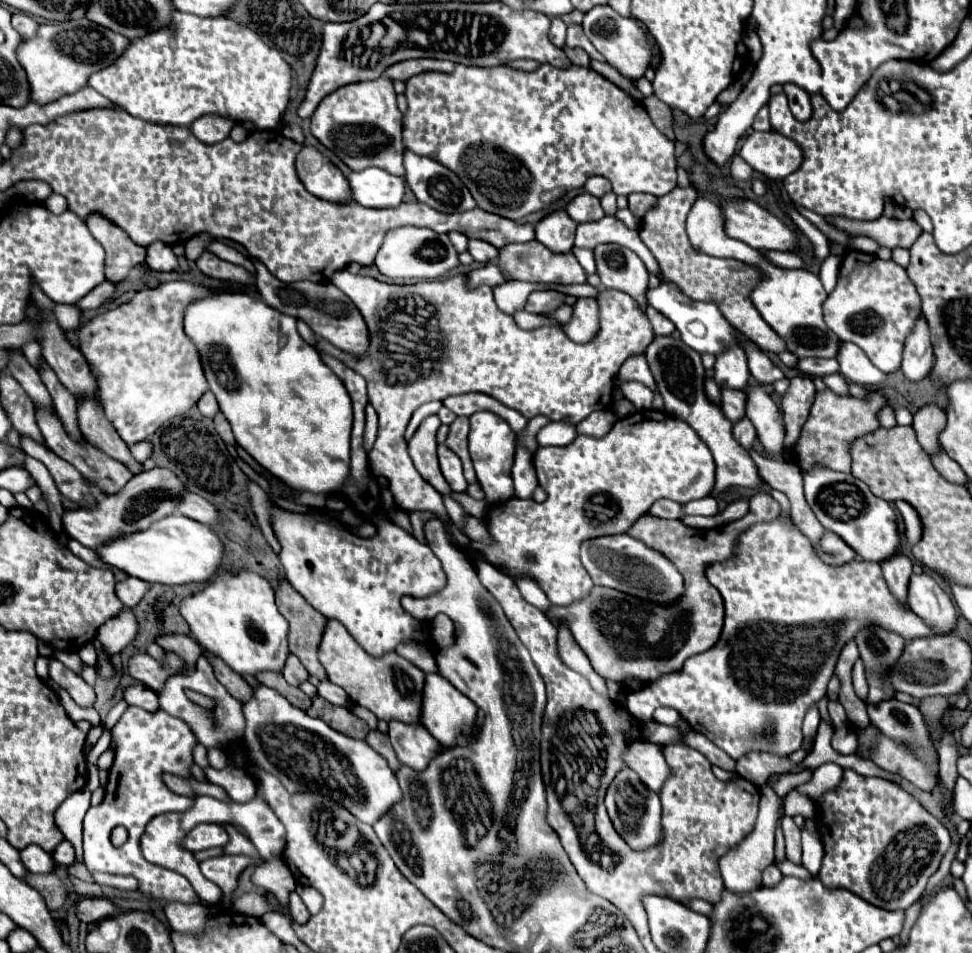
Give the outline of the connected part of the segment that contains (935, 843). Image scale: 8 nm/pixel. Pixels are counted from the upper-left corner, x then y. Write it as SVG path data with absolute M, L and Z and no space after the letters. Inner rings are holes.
M844 771L836 791L818 799L818 831L824 843L824 861L818 879L826 889L846 889L882 909L908 909L924 891L930 875L936 873L952 839L948 829L930 815L910 793L892 781L880 777L862 777L854 771Z

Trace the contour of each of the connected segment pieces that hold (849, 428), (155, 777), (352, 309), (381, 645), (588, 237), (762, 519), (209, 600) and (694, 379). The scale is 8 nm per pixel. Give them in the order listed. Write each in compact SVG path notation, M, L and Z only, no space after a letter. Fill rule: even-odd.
M824 391L816 395L816 401L812 405L810 417L802 429L802 437L794 449L796 459L804 469L812 467L814 463L826 465L834 471L844 471L850 473L850 453L848 453L848 443L854 441L860 435L866 435L874 431L878 425L876 421L876 411L884 407L886 401L878 393L870 395L870 401L860 401L856 397L838 397L832 391Z
M128 707L124 711L112 729L110 751L114 751L114 763L108 771L110 777L106 789L114 791L114 799L104 799L100 805L90 807L84 817L84 863L90 873L100 871L110 875L132 875L138 881L138 891L162 907L168 903L202 903L184 875L146 861L140 849L140 837L152 817L166 811L188 811L194 807L196 797L172 793L162 775L170 773L192 779L190 767L194 765L192 751L196 745L198 739L192 729L182 719L176 719L162 709L150 713L140 707ZM116 825L124 825L128 829L128 841L122 847L114 847L110 843L110 833Z
M254 261L256 267L256 287L260 297L274 307L280 313L288 313L292 317L300 317L310 325L310 329L330 341L334 347L352 353L352 355L364 355L370 347L370 331L368 325L364 323L364 317L360 315L358 307L332 283L306 283L306 281L296 281L296 283L282 283L276 277L272 277L264 263Z
M274 511L272 525L274 525L274 533L278 541L282 543L280 561L284 565L290 585L326 619L340 621L366 653L374 657L382 657L394 651L400 643L414 641L414 643L426 645L436 655L434 641L430 637L430 623L412 617L400 605L402 595L430 597L430 595L440 593L446 585L442 563L436 559L436 555L432 553L428 545L418 543L414 535L410 535L406 529L390 521L378 523L378 535L370 539L350 535L350 531L342 531L332 525L318 523L298 513L288 513L288 511Z
M604 217L604 219L594 221L594 223L578 225L576 247L590 249L590 247L596 247L600 243L618 243L618 245L624 245L624 247L636 251L646 265L649 273L664 280L657 262L652 257L652 253L640 241L638 231L628 229L620 219L616 219L616 217Z
M760 491L750 499L750 511L732 523L716 529L692 529L678 519L656 519L654 515L642 515L630 529L628 535L640 539L646 547L660 551L668 561L676 565L684 577L684 595L670 605L658 605L652 601L636 599L628 593L592 587L592 593L568 607L552 605L546 613L554 625L558 619L566 621L576 643L588 655L594 671L602 677L624 681L626 677L638 677L640 681L658 679L662 673L682 667L682 663L702 651L708 651L720 637L724 621L724 603L716 587L706 579L706 567L716 561L726 561L736 555L738 537L744 529L756 523L768 523L782 517L780 503L766 491Z
M242 569L238 575L218 575L204 591L186 597L180 605L192 637L236 673L282 673L288 651L288 621L274 603L274 589L258 573Z
M654 337L654 341L646 347L646 359L654 381L658 385L658 393L664 399L664 411L672 417L686 421L710 447L716 463L716 482L711 496L726 491L728 487L750 487L750 489L764 489L764 479L760 479L760 471L756 471L756 463L752 461L750 453L736 443L732 437L732 423L724 419L720 407L710 403L704 395L704 367L700 355L692 351L686 343L674 337Z

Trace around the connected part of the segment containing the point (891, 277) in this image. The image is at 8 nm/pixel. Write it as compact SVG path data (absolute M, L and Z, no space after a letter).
M848 249L838 271L834 291L824 301L824 321L842 341L856 343L868 359L884 373L894 373L902 363L902 349L908 333L922 315L920 295L904 267L876 255Z

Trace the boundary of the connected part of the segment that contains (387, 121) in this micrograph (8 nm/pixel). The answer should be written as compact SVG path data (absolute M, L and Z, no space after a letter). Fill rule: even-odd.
M388 77L350 83L324 97L312 115L312 135L332 153L336 153L352 171L380 167L392 175L404 175L402 113L396 105L396 91Z

